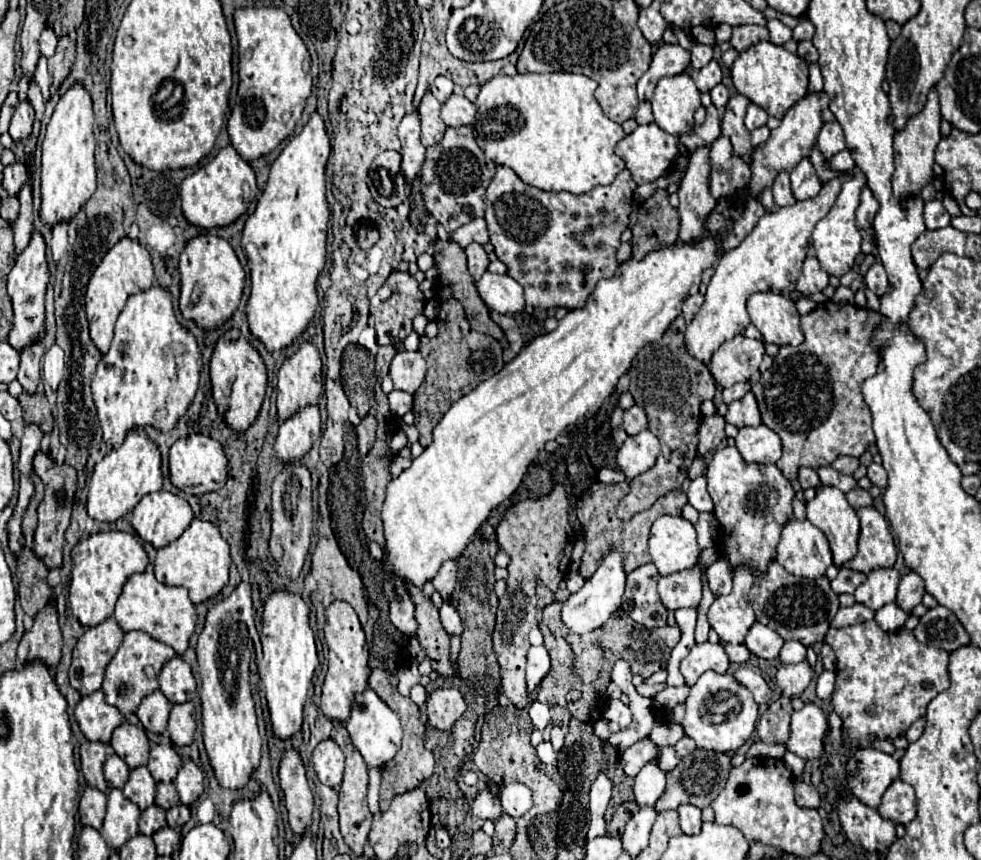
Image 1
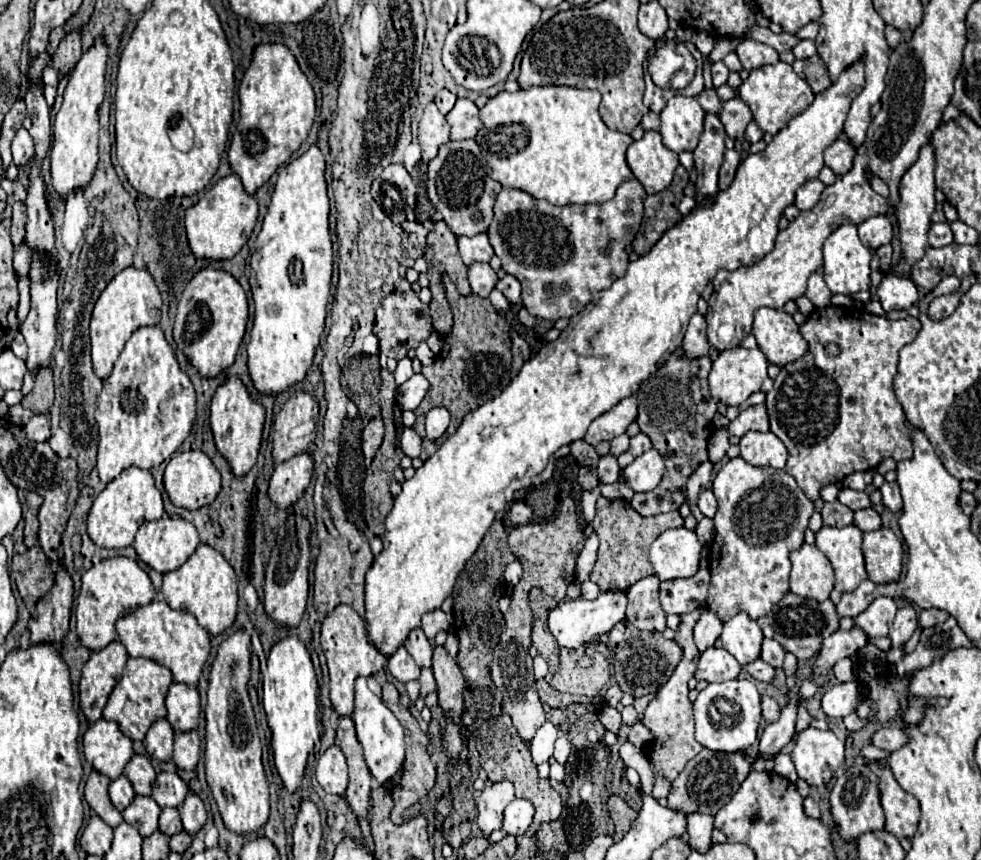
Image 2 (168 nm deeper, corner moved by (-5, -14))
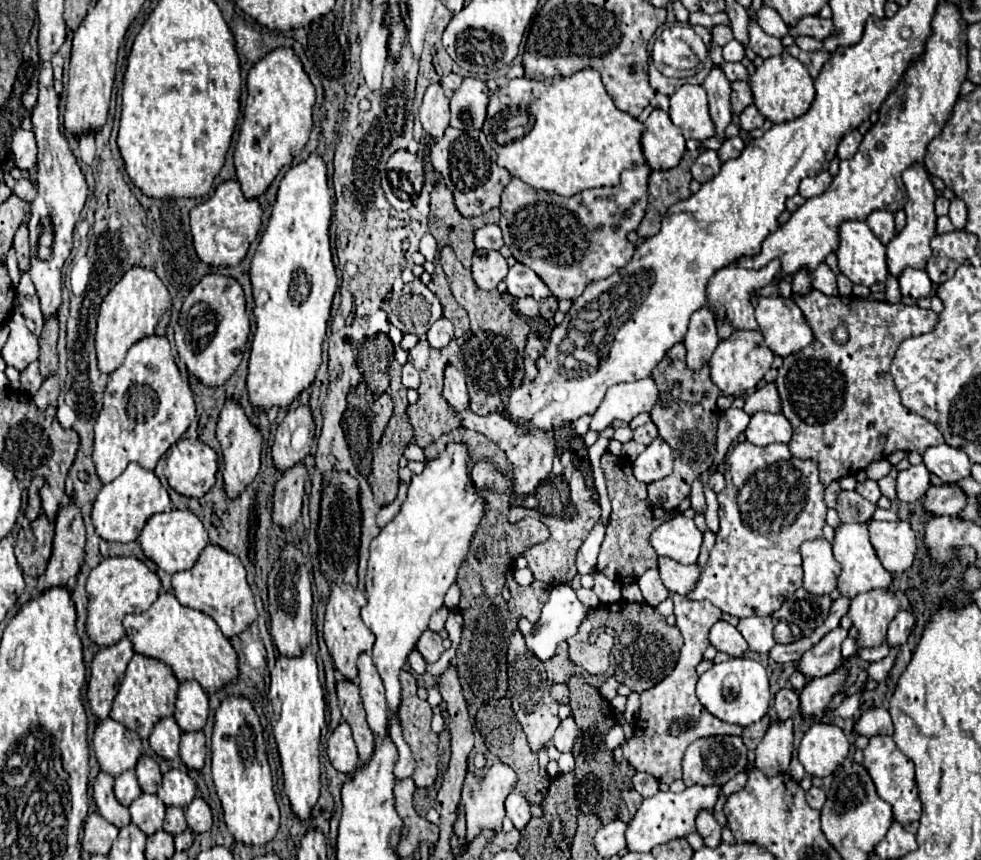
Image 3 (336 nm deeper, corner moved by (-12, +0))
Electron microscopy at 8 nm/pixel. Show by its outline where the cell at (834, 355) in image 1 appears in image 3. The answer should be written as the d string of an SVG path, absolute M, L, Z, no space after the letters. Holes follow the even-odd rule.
M812 290L806 296L792 294L794 302L802 310L806 322L814 332L814 342L784 358L784 364L778 368L776 388L782 398L782 414L790 420L794 434L788 442L790 452L802 460L814 460L820 470L820 482L828 486L832 480L840 480L844 476L852 476L858 470L864 470L870 462L888 458L896 450L918 452L924 454L926 448L938 446L944 442L938 428L926 418L910 412L902 406L900 394L890 376L890 362L896 348L910 336L920 336L932 332L938 322L938 314L932 310L924 310L920 306L906 304L888 304L874 302L866 298L844 298L844 296L824 296L818 290ZM846 326L848 340L844 344L834 342L834 328Z

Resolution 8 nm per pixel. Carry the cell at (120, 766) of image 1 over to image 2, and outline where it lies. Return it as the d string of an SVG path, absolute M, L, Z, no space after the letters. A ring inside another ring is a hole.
M121 774L117 780L113 780L109 784L109 796L117 810L125 810L131 804L131 800L135 798L135 790L133 790L131 782L127 780L127 776Z

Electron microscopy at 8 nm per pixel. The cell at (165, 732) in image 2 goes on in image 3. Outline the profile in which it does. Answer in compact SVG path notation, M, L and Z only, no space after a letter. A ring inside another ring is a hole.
M164 718L154 726L154 732L150 736L150 748L166 760L174 760L178 756L178 744L180 744L182 730L178 728L174 718Z

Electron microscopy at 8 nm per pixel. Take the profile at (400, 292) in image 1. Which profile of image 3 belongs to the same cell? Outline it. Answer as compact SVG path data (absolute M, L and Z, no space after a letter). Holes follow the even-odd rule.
M420 278L404 284L402 290L390 296L388 320L400 328L402 334L424 336L438 318L442 318L442 306Z

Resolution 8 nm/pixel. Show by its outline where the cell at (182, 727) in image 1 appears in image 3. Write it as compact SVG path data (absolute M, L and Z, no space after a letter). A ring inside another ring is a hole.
M184 732L180 740L180 758L188 770L202 770L206 760L206 742L202 732Z

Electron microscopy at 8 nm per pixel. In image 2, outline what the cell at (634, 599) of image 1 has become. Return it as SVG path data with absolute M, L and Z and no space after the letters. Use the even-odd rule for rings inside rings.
M647 576L627 590L627 620L645 632L663 632L665 612L659 604L659 578Z

